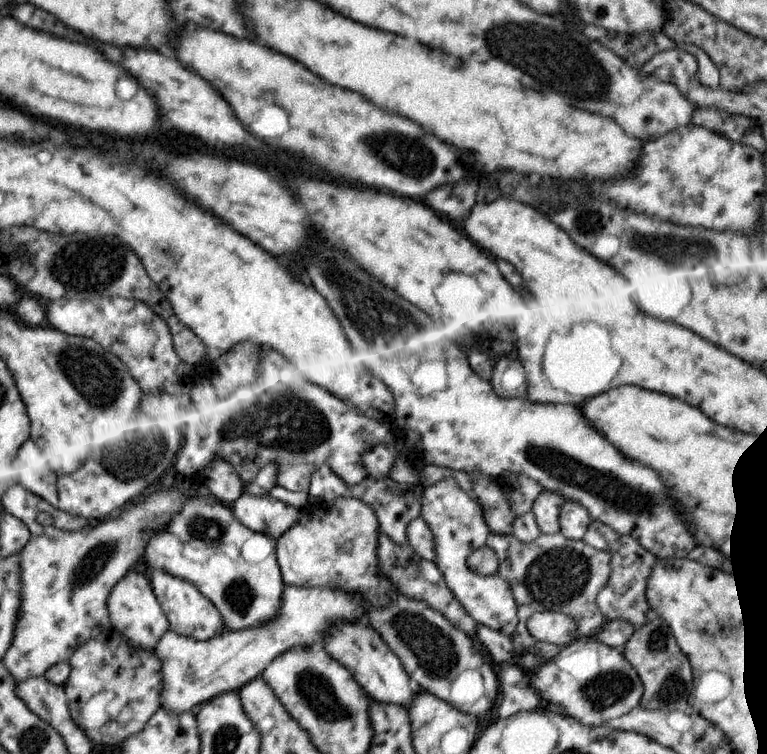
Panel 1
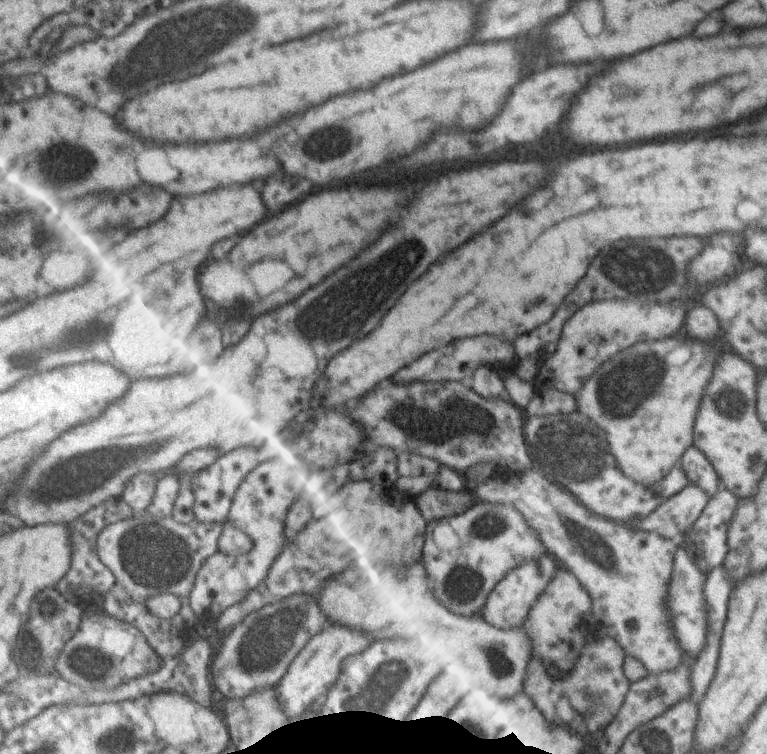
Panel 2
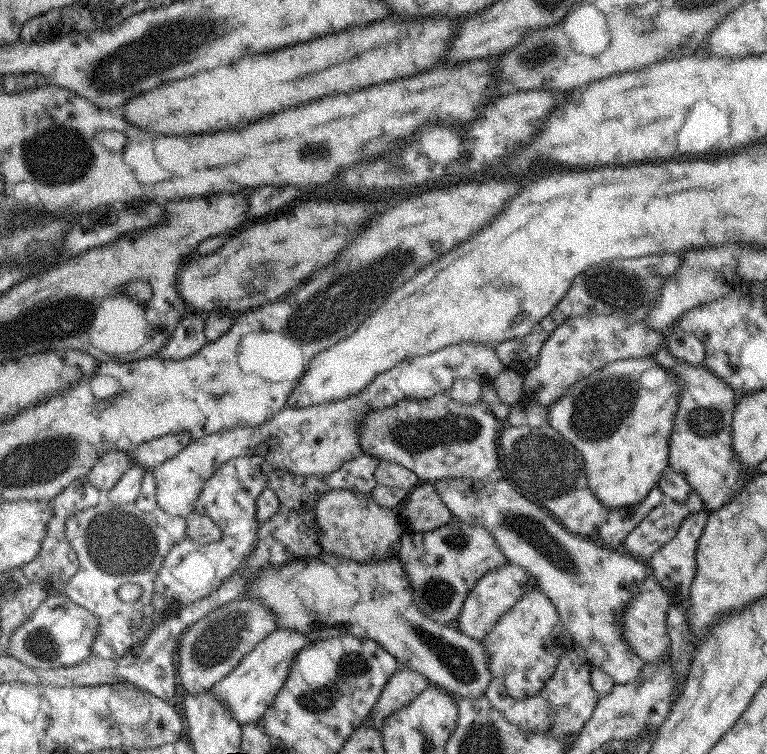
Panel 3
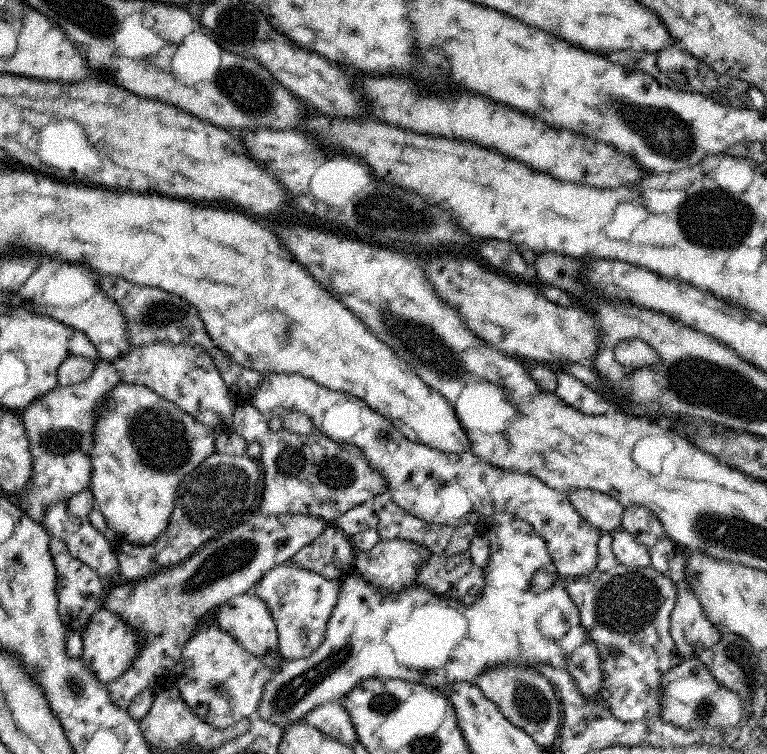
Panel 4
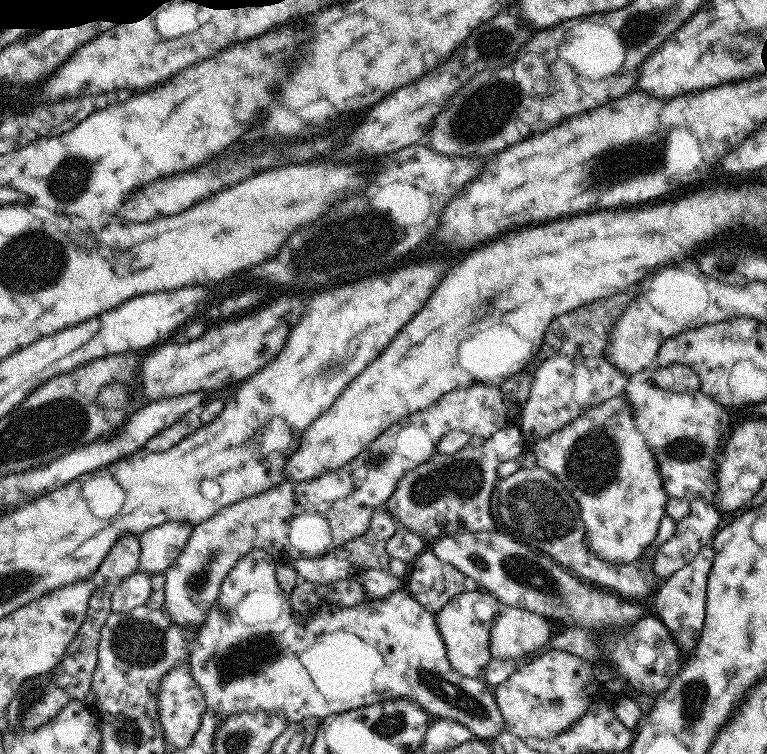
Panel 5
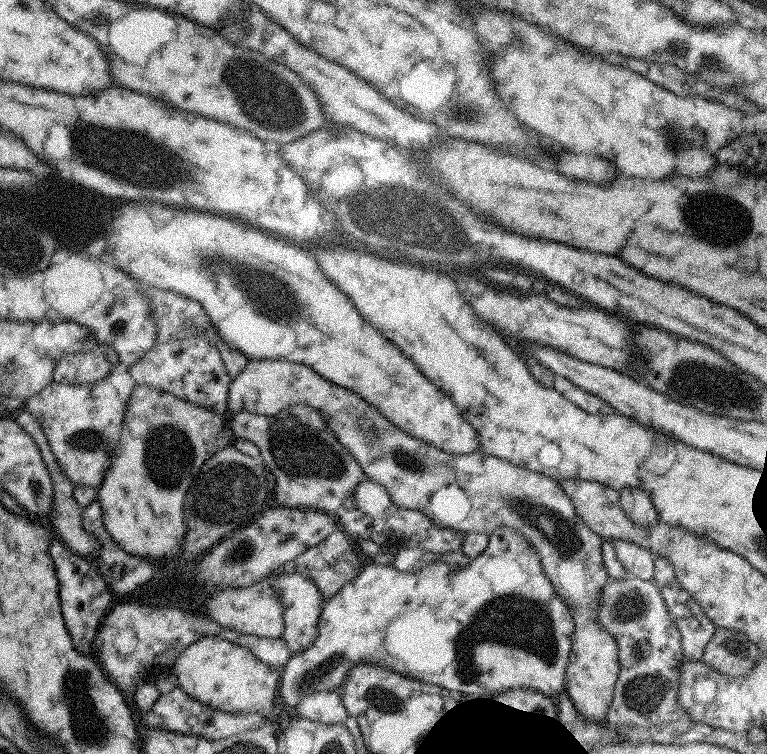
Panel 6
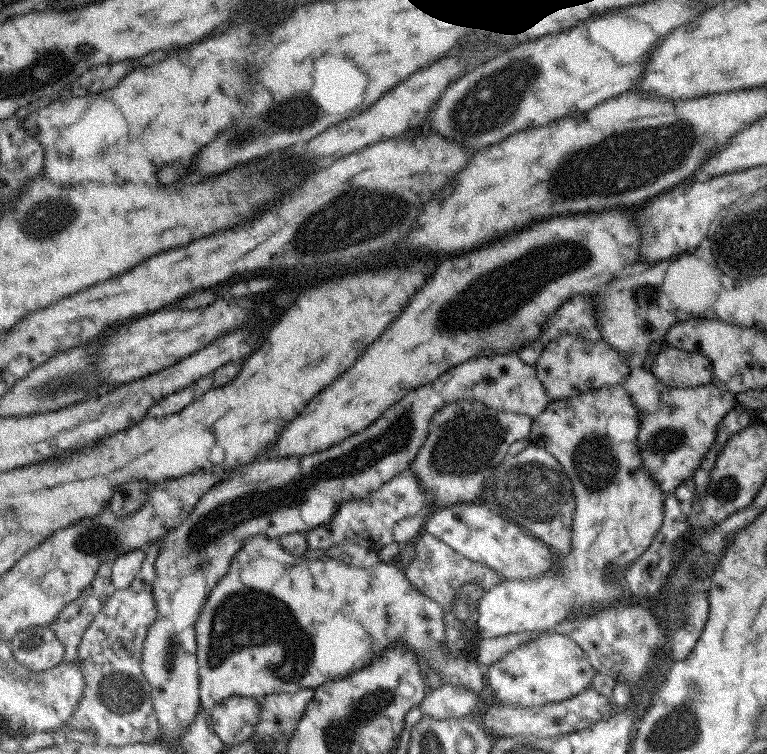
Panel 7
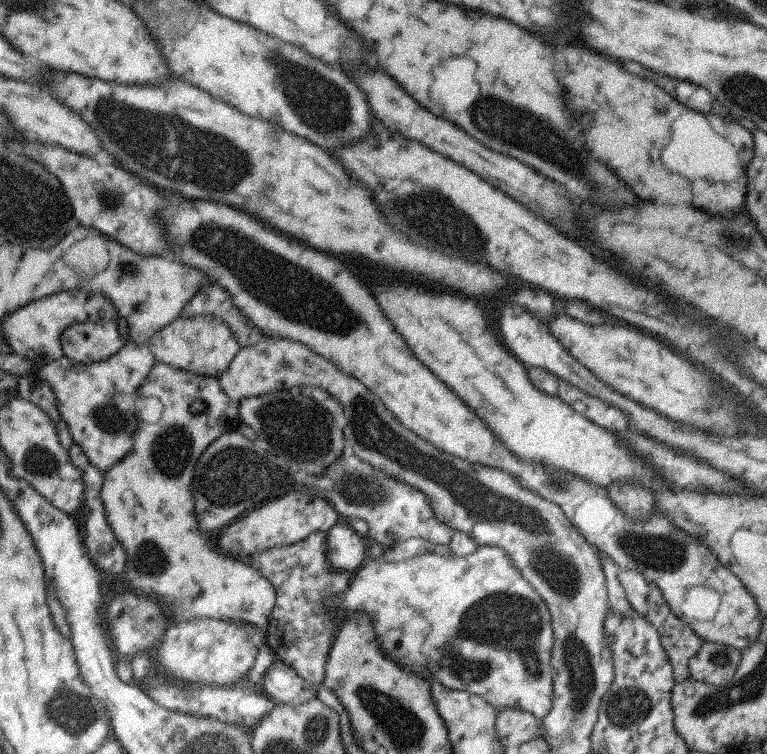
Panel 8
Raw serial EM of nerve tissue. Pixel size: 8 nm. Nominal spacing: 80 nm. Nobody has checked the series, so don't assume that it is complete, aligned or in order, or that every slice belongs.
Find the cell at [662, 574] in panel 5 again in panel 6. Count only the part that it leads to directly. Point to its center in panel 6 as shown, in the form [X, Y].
[66, 517]

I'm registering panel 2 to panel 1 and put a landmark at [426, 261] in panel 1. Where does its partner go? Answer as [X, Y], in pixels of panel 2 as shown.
[309, 244]

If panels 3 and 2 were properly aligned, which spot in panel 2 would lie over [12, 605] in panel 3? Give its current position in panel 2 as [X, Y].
[50, 623]

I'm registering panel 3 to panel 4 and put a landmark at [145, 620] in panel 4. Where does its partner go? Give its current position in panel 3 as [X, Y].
[600, 592]

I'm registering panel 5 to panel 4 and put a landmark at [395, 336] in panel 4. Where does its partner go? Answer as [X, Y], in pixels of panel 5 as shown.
[356, 362]

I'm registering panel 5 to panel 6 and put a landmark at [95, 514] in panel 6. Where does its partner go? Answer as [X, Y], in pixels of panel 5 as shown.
[665, 524]

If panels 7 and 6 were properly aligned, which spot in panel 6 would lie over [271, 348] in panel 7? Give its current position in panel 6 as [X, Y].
[495, 348]

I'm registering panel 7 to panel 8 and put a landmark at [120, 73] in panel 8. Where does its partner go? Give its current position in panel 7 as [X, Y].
[670, 97]

